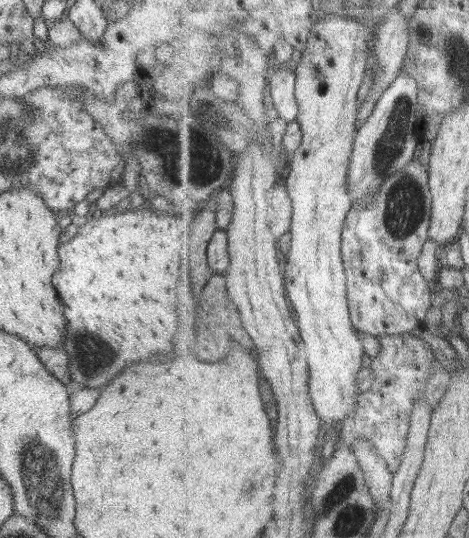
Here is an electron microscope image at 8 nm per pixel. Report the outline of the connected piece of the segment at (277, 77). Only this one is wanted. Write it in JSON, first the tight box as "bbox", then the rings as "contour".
{"bbox":[271,66,301,122],"contour":[[[285,66],[280,71],[271,72],[272,96],[274,107],[282,118],[291,122],[298,120],[301,114],[301,103],[297,96],[299,73]]]}

